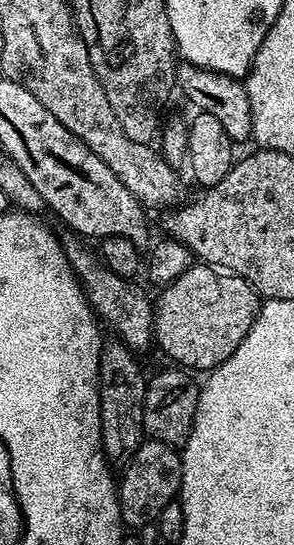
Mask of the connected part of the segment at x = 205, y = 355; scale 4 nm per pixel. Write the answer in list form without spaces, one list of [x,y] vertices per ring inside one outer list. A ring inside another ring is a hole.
[[[195,263],[175,283],[164,286],[160,290],[161,298],[155,301],[155,316],[152,332],[155,341],[161,344],[161,349],[170,357],[170,362],[184,367],[189,371],[212,371],[223,364],[228,357],[243,343],[247,331],[251,331],[253,320],[259,312],[259,294],[253,290],[241,277],[234,277],[228,271],[218,271],[204,263]]]

